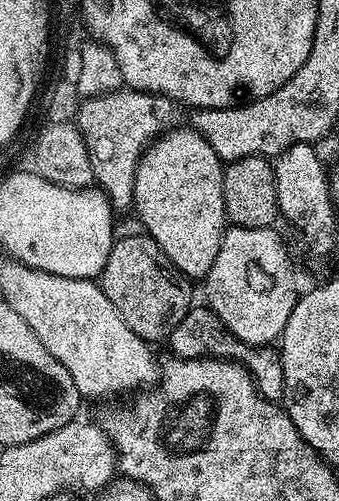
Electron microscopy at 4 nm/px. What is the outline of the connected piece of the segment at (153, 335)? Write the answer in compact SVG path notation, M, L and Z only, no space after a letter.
M144 233L125 235L122 239L120 236L114 242L107 265L101 270L99 284L128 329L146 341L168 340L175 325L183 321L195 303L189 288L192 287L191 280L173 264L167 253L163 253L163 249L159 249L153 238Z

